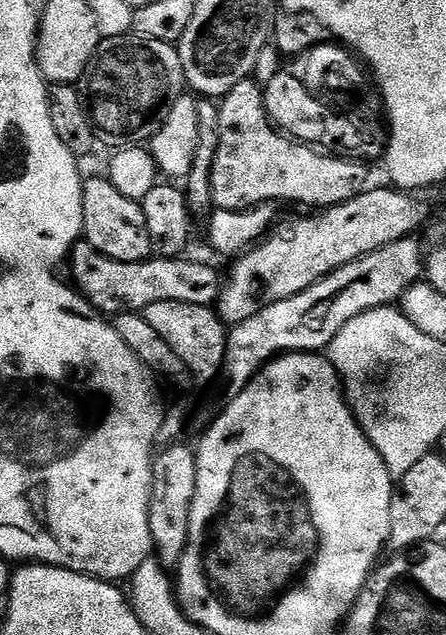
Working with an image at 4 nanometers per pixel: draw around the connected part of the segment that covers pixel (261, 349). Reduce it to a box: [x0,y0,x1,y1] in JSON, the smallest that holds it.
[224,236,424,391]

